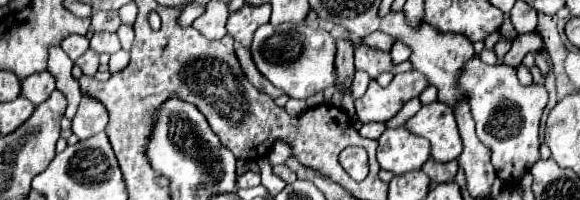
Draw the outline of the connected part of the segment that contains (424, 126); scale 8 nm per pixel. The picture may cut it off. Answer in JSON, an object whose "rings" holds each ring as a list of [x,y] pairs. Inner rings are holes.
{"rings":[[[440,101],[424,105],[406,123],[406,129],[410,129],[420,137],[426,137],[432,145],[432,151],[430,151],[432,159],[440,163],[454,161],[462,153],[462,139],[456,127],[454,111]]]}

